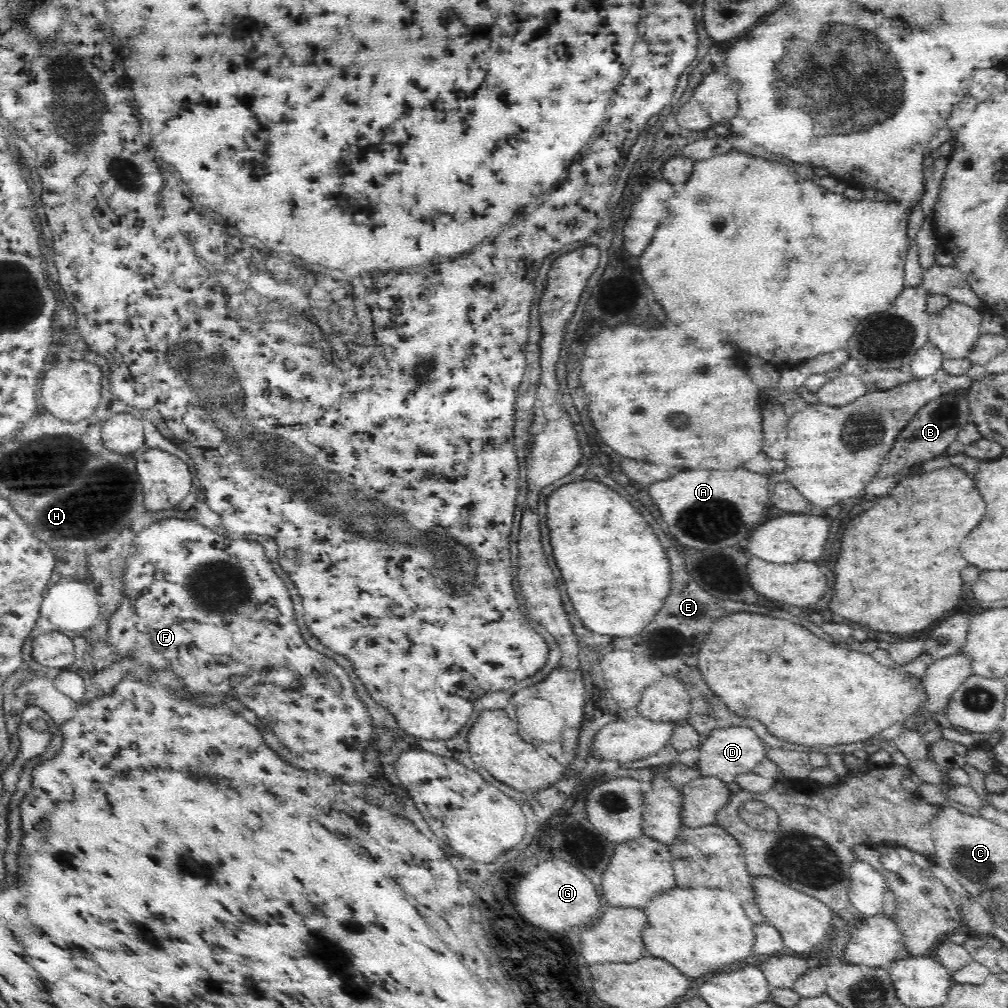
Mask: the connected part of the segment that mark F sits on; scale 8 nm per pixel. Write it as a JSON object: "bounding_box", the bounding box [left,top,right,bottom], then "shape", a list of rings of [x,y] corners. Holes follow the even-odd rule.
{"bounding_box":[108,518,372,782],"shape":[[[178,518],[162,519],[158,524],[151,524],[132,543],[138,551],[126,566],[126,598],[110,618],[108,630],[110,644],[116,648],[116,654],[140,660],[156,670],[170,668],[174,674],[182,676],[182,682],[194,696],[198,692],[232,692],[234,698],[244,698],[244,706],[254,710],[260,718],[266,718],[264,714],[274,708],[280,720],[280,740],[290,750],[296,750],[296,754],[310,760],[314,766],[326,768],[330,776],[346,778],[346,782],[362,780],[362,754],[372,742],[372,718],[358,700],[354,684],[348,680],[344,668],[306,646],[300,638],[292,598],[288,596],[284,582],[276,576],[264,548],[256,542],[220,536],[202,528],[196,520]],[[292,666],[294,692],[272,690],[272,686],[280,686],[280,674],[276,670]]]}

